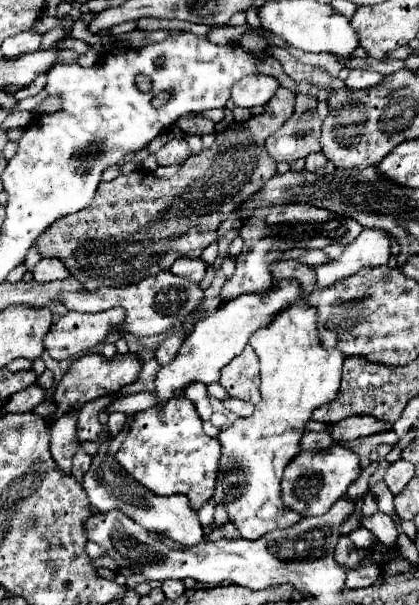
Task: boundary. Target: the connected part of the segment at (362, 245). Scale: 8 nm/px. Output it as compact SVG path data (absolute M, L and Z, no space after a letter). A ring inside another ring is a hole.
M364 229L358 239L346 247L342 257L330 259L326 265L314 265L318 271L318 287L328 287L338 279L346 279L362 267L384 265L390 257L390 237L380 229Z

